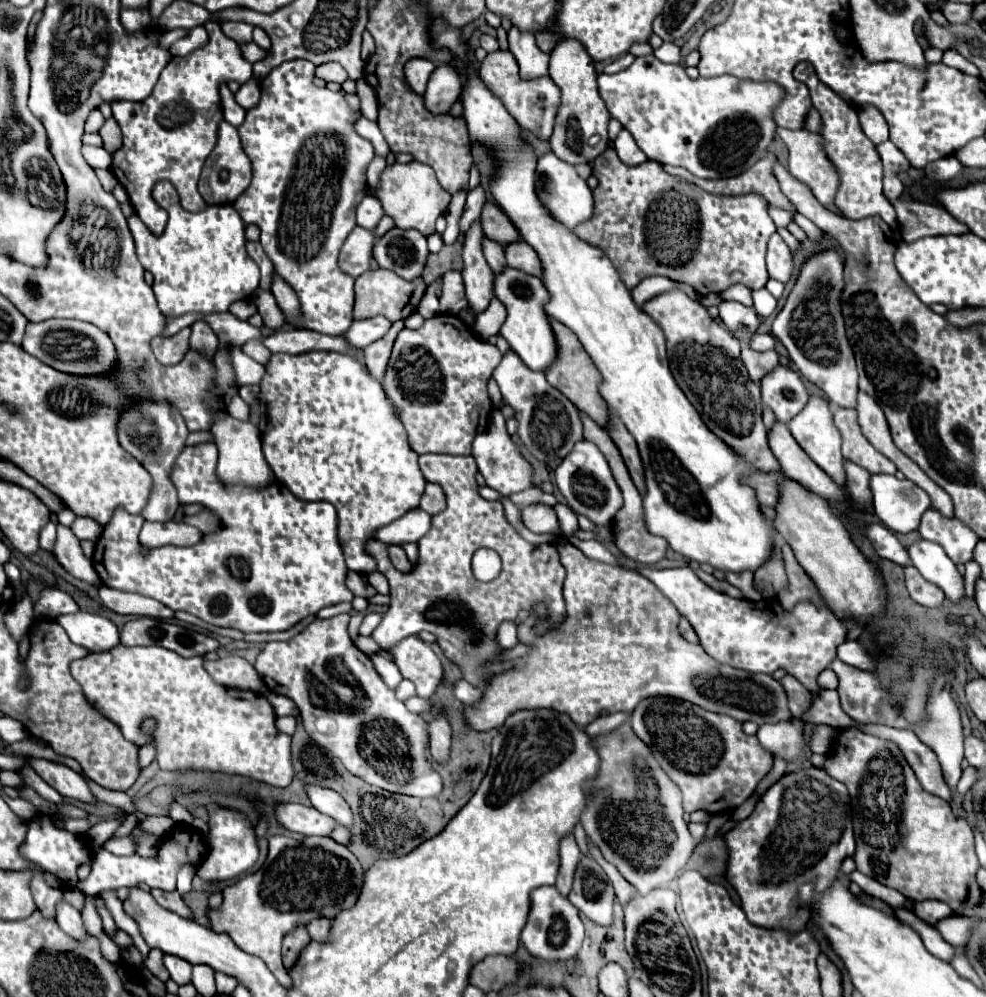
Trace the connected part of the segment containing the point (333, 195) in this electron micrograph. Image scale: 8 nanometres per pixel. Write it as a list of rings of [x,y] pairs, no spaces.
[[[298,59],[284,61],[282,65],[274,67],[260,81],[260,91],[262,91],[260,103],[254,109],[246,111],[244,123],[238,129],[226,121],[220,123],[216,147],[206,159],[198,181],[198,191],[208,205],[234,203],[234,209],[238,209],[244,223],[254,223],[260,227],[260,243],[266,255],[272,259],[276,273],[296,291],[300,301],[300,313],[302,313],[298,321],[300,328],[279,329],[268,337],[264,337],[261,331],[250,325],[248,321],[240,321],[230,312],[210,313],[210,315],[186,313],[182,317],[166,319],[164,331],[166,337],[175,335],[196,321],[206,321],[218,336],[218,347],[225,348],[224,351],[228,351],[230,355],[230,365],[234,365],[238,387],[258,385],[264,375],[264,365],[256,363],[254,359],[242,353],[242,346],[251,339],[260,339],[272,354],[300,355],[308,351],[338,351],[338,353],[356,355],[362,361],[362,351],[350,349],[350,345],[346,347],[346,341],[342,341],[342,333],[350,327],[350,321],[352,321],[354,279],[346,277],[338,269],[338,251],[344,239],[356,227],[356,207],[362,201],[362,197],[368,193],[366,169],[374,157],[374,147],[370,145],[370,141],[366,141],[356,133],[354,123],[360,119],[360,113],[350,109],[350,105],[346,103],[345,93],[316,87],[312,83],[312,69],[314,65],[310,65],[310,61],[298,61]]]

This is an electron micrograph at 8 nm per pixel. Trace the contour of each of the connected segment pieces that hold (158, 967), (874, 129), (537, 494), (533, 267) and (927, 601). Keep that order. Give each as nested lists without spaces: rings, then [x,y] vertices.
[[[150,949],[150,953],[148,953],[148,959],[146,959],[146,967],[160,979],[160,981],[168,981],[170,979],[170,975],[168,975],[168,971],[166,971],[166,967],[164,967],[164,963],[162,963],[162,951],[160,949]]]
[[[862,105],[858,107],[858,121],[860,127],[864,131],[864,135],[872,141],[872,143],[882,143],[888,139],[888,125],[886,119],[882,117],[882,113],[872,107],[872,105]]]
[[[528,487],[522,493],[516,493],[514,497],[510,497],[510,501],[516,503],[518,507],[526,507],[526,505],[532,505],[532,503],[544,503],[544,505],[554,507],[558,503],[558,499],[554,495],[548,495],[548,493],[540,491],[538,487]]]
[[[514,241],[514,243],[506,245],[504,251],[506,251],[506,265],[508,267],[542,277],[542,265],[538,261],[538,255],[524,241]]]
[[[908,565],[908,567],[904,569],[904,575],[906,575],[906,589],[908,589],[910,597],[912,597],[916,603],[920,603],[920,605],[924,605],[924,607],[938,607],[938,605],[942,605],[942,601],[944,601],[942,589],[938,589],[938,587],[936,587],[934,583],[930,583],[930,581],[926,581],[926,579],[918,573],[918,569],[914,569],[912,565]]]

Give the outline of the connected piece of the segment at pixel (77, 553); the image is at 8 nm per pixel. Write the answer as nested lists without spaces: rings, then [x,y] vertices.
[[[58,525],[58,539],[56,545],[52,549],[54,557],[58,559],[58,563],[76,579],[82,579],[86,583],[96,583],[98,581],[98,573],[92,567],[92,561],[84,557],[82,547],[78,537],[70,531],[70,527]]]

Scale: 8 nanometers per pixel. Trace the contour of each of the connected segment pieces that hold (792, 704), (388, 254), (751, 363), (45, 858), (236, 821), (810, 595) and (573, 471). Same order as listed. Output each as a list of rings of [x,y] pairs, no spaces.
[[[784,675],[780,683],[788,695],[788,707],[792,717],[800,717],[812,705],[812,693],[806,687],[802,687],[794,677],[788,675]]]
[[[394,227],[384,237],[380,237],[376,241],[376,245],[374,245],[374,259],[376,259],[376,263],[380,267],[384,267],[384,269],[394,271],[402,279],[416,279],[416,277],[420,277],[422,269],[424,269],[424,263],[426,263],[426,257],[428,257],[426,237],[422,237],[422,233],[418,233],[414,229],[402,231],[402,229]]]
[[[742,349],[742,363],[746,365],[746,371],[754,383],[760,383],[762,377],[766,377],[780,361],[776,351],[762,351],[754,353],[752,349]]]
[[[36,815],[32,821],[30,821],[30,827],[28,827],[28,835],[26,835],[26,841],[24,845],[20,847],[20,853],[22,857],[26,857],[28,861],[40,865],[42,869],[54,873],[56,877],[60,877],[66,885],[74,887],[76,885],[76,869],[80,863],[90,863],[90,853],[84,845],[84,839],[78,837],[78,835],[72,835],[64,829],[58,829],[54,827],[46,815]]]
[[[212,807],[210,809],[210,839],[208,839],[208,853],[198,867],[198,877],[202,881],[226,881],[238,877],[246,869],[250,869],[258,859],[258,845],[254,831],[242,813]]]
[[[786,543],[782,545],[782,557],[784,557],[784,567],[786,567],[786,575],[788,575],[786,589],[778,593],[782,607],[792,609],[798,601],[804,601],[804,599],[820,603],[820,593],[818,593],[814,581],[810,581],[810,577],[806,577],[804,569],[798,565],[798,561],[794,561],[794,553]]]
[[[578,441],[578,445],[574,445],[574,449],[564,457],[562,465],[556,469],[556,485],[568,505],[596,525],[610,525],[622,507],[622,493],[610,473],[610,467],[606,465],[600,449],[590,441]]]

